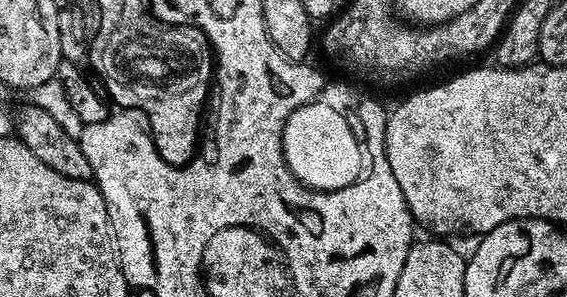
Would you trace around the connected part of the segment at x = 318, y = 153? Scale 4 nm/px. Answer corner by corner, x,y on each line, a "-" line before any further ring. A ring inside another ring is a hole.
315,99
306,105
301,105
285,121
282,132
282,150
289,169
302,185
314,190
339,190
358,181
360,166
366,160
359,136
350,129
343,114

